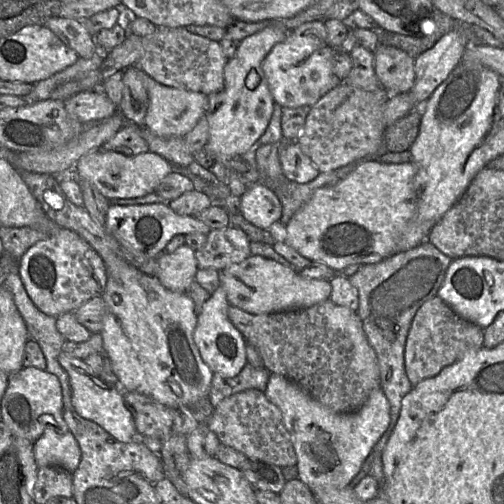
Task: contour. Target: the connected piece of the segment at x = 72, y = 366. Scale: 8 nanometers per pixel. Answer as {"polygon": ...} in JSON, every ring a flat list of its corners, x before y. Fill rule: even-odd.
{"polygon":[[64,351,59,354,58,361,69,376,71,402,78,415,97,423,120,442,142,442,142,436,136,432,133,416,125,406,123,391,119,386,103,383,83,360,71,357]]}

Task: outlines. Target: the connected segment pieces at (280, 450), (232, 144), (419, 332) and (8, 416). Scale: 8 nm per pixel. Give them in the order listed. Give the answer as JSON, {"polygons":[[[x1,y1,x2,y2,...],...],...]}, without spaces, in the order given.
{"polygons":[[[249,389,223,399,207,422,220,443,241,452,250,461,273,464,280,468,297,464,297,455,284,426,282,414,264,392]],[[269,25,238,43,235,55,224,68,224,88,209,95,209,107,205,115,209,125,209,139,204,146,206,153,217,161,227,163,249,154,265,132,275,104,262,62,271,49,284,41,291,30]],[[437,296,426,301,417,311,405,345,405,371,412,386,436,376,445,367,467,353,483,347,484,330,456,314]],[[23,367,13,374,1,400,2,420,13,436,35,443,46,430,67,433,62,415,62,389,56,375,35,367]]]}

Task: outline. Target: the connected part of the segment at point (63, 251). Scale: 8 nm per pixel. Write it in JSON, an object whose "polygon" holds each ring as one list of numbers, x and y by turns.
{"polygon":[[60,228,35,243,18,260,17,265,22,283,34,305,52,317,74,312,91,298,102,297,107,283,102,258,85,239,67,228]]}

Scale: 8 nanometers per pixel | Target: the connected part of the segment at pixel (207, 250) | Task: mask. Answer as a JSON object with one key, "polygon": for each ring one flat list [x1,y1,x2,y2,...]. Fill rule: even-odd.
{"polygon":[[229,224,220,229,211,229,203,248,196,253,197,268,223,270,240,263,249,256,251,240,242,229]]}

